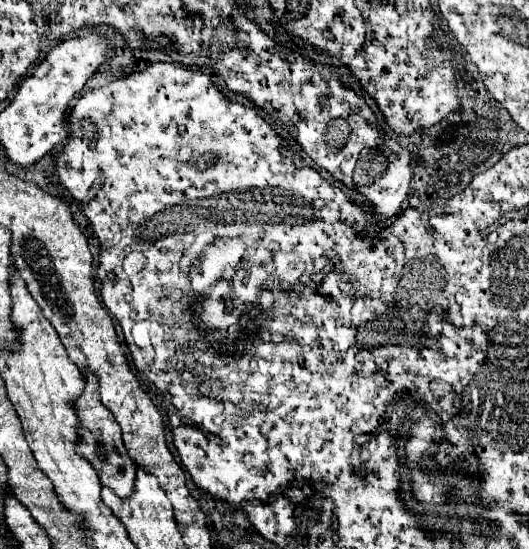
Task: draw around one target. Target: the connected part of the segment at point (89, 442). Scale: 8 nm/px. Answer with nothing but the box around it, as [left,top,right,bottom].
[77,374,135,498]

